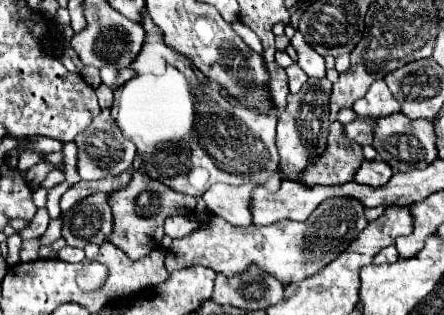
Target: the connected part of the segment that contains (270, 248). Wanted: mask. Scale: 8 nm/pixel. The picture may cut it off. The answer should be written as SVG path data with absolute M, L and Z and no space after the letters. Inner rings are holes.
M326 199L304 223L288 219L266 227L234 227L222 217L212 215L208 219L208 227L200 227L192 231L192 235L170 243L166 253L166 269L176 271L198 263L230 277L246 271L248 265L254 263L288 285L318 273L324 265L334 261L368 225L364 211L366 207L356 203L356 199Z

